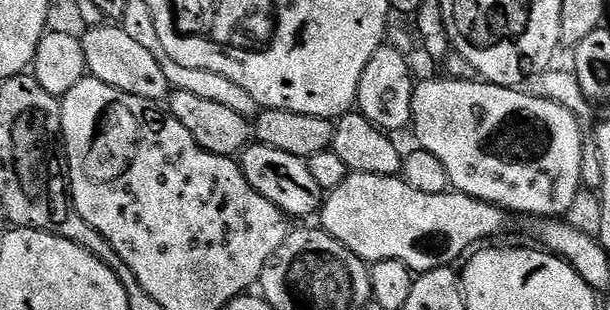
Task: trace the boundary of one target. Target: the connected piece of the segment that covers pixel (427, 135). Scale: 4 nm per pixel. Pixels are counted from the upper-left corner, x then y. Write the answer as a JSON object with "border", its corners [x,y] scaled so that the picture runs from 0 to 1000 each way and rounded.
{"border":[[[739,255],[736,261],[692,261],[689,258],[680,277],[677,306],[677,345],[674,348],[674,387],[677,419],[685,448],[685,471],[716,500],[723,526],[730,526],[730,552],[736,552],[739,581],[739,610],[780,635],[790,648],[800,648],[803,661],[820,661],[830,674],[833,690],[866,687],[866,703],[880,700],[913,700],[921,703],[934,681],[939,648],[946,642],[954,600],[952,577],[952,519],[954,474],[959,452],[959,416],[949,403],[949,390],[916,329],[902,326],[897,316],[877,310],[869,294],[859,294],[851,281],[833,281],[815,274],[805,265],[795,265],[789,255],[766,261],[762,255]]]}

